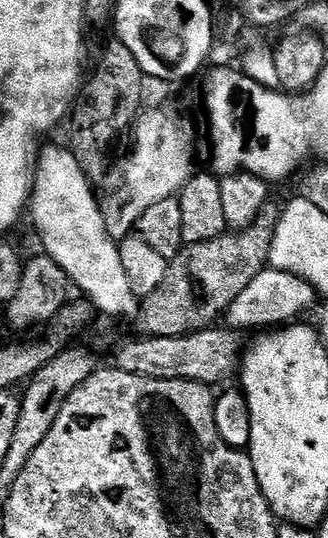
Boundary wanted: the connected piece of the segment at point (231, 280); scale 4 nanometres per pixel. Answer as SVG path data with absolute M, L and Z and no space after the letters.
M266 214L260 215L257 219L257 223L251 225L250 228L245 231L241 231L239 234L227 234L225 236L221 236L220 238L212 238L208 242L200 242L199 244L187 244L182 247L181 250L176 254L176 258L174 260L169 261L166 266L166 277L158 286L156 286L153 293L150 296L145 297L141 301L142 309L138 312L138 328L143 337L147 336L185 336L190 331L200 330L204 328L208 323L217 321L214 320L217 318L218 314L225 313L229 306L233 304L236 298L239 298L240 294L242 294L245 288L248 286L250 282L257 275L261 274L262 270L267 267L269 252L270 252L270 244L273 242L275 230L275 221L273 219L269 220Z

